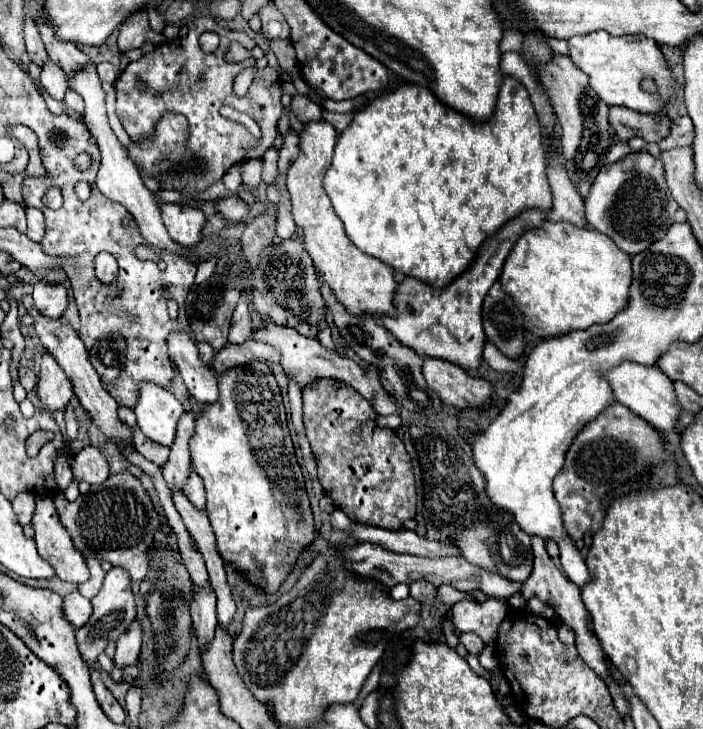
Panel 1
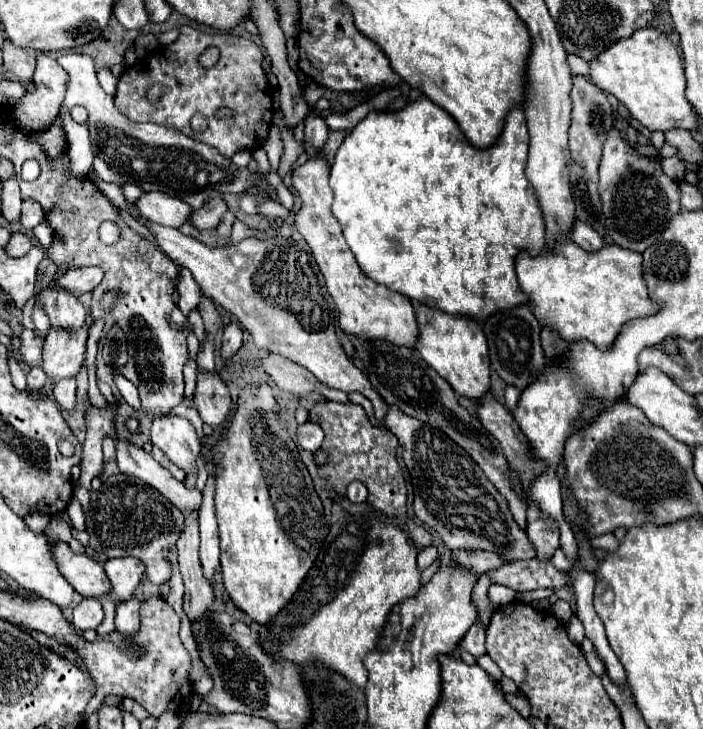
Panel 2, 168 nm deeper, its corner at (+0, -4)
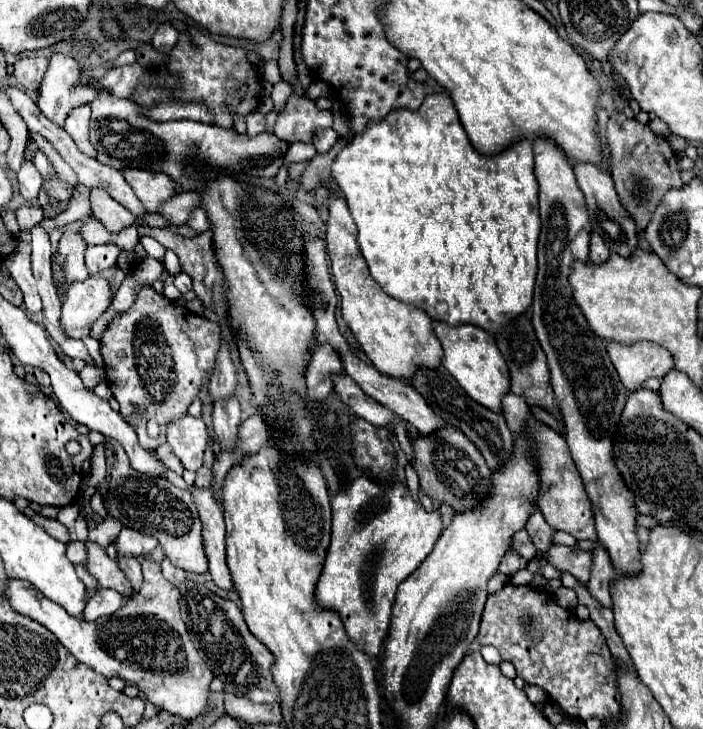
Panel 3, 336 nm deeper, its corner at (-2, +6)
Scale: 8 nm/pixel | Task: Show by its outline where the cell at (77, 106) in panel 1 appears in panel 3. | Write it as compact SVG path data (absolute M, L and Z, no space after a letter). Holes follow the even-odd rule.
M78 106L68 114L64 130L72 136L80 152L94 158L96 150L90 146L90 140L88 140L88 120L90 120L90 106Z

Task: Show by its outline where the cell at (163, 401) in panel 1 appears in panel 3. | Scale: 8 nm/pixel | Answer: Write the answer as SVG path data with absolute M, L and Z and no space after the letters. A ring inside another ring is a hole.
M186 414L184 418L168 426L168 444L180 458L186 470L198 472L202 468L202 458L208 448L210 434L200 418Z

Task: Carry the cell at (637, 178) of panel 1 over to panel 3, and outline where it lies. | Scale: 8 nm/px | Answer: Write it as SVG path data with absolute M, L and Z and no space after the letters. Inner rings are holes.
M614 112L606 126L606 142L610 148L610 174L616 186L616 192L620 196L620 202L628 210L628 214L634 218L638 232L642 232L656 206L660 204L662 196L670 188L680 188L684 182L680 180L678 170L678 156L670 148L668 140L662 136L656 136L648 124L640 124L638 120L626 118L622 112Z

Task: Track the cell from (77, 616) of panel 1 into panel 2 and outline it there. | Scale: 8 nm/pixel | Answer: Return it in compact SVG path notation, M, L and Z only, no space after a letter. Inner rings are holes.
M84 598L80 604L74 608L74 618L72 624L76 630L88 630L96 628L104 618L104 610L96 598Z

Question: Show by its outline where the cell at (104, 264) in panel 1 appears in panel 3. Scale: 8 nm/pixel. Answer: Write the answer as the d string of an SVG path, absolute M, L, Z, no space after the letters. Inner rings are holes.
M102 244L102 246L90 246L86 250L86 266L90 274L104 274L110 268L116 266L120 248L116 244Z

